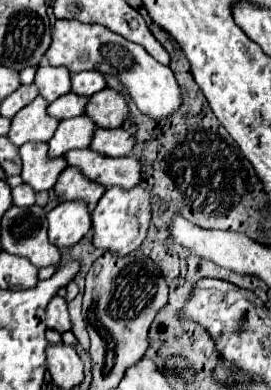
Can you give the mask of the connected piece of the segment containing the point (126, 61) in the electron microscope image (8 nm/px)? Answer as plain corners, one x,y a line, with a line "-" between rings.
57,20
53,26
53,42
45,56
51,66
71,64
65,66
69,72
99,70
101,74
115,74
127,88
135,106
149,118
167,118
167,114
175,114
175,110
179,110
179,106
183,104
181,86
173,70
155,62
155,58
151,58
143,46
125,40
123,36
107,30
105,26
83,24
79,20

